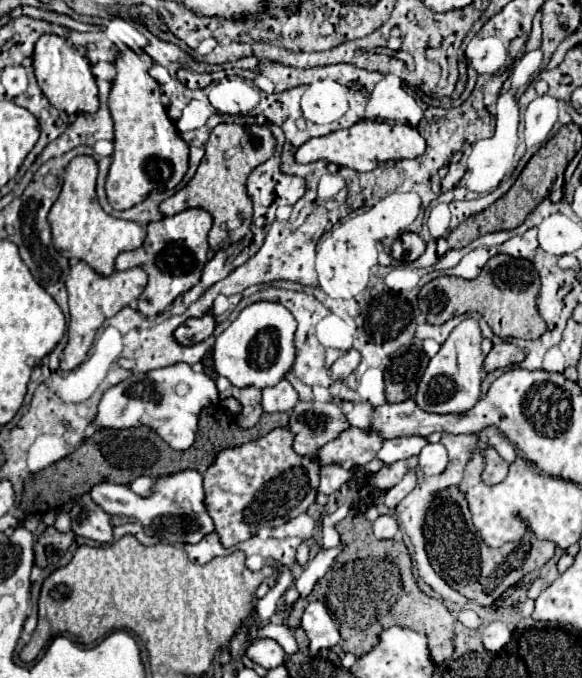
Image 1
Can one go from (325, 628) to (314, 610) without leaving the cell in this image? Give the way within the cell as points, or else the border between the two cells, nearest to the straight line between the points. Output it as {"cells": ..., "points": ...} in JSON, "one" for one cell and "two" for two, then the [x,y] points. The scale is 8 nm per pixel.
{"cells":"one","points":[[322,619]]}

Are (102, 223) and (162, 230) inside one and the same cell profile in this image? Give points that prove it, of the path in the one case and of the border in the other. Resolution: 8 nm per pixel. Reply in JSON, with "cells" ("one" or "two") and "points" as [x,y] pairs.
{"cells":"two","points":[[115,271],[116,258],[122,252],[136,250],[136,248],[140,248],[140,246],[142,246],[147,236],[146,227]]}

